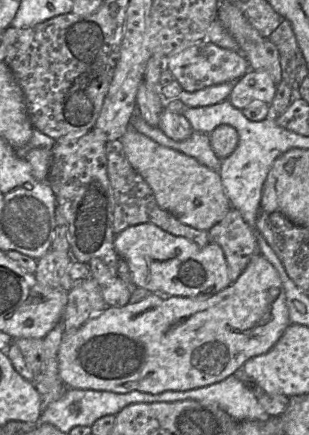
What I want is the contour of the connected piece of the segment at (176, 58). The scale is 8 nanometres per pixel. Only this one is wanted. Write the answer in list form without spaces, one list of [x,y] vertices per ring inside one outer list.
[[[204,41],[194,44],[178,53],[168,56],[167,69],[181,85],[183,91],[195,92],[209,86],[238,81],[244,76],[250,66],[247,59],[240,53]]]

